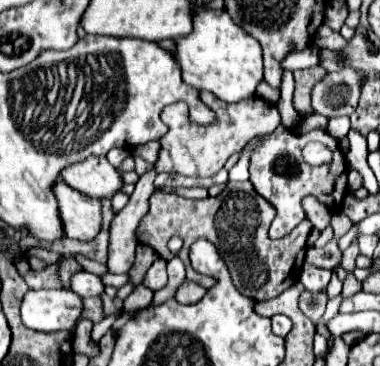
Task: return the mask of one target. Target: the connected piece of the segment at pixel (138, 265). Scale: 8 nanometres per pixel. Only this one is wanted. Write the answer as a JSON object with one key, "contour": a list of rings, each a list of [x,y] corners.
{"contour":[[[138,243],[135,262],[129,271],[131,283],[136,285],[140,284],[148,268],[158,257],[158,254],[150,246]]]}

